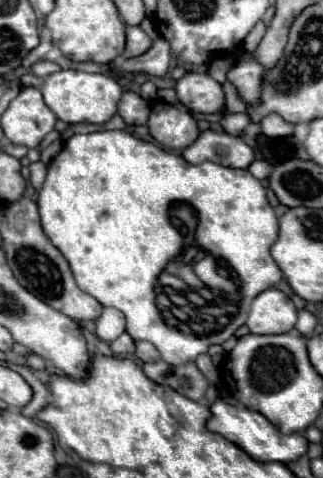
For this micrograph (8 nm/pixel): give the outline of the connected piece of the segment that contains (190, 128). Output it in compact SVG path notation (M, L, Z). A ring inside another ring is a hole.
M155 100L151 104L149 116L151 136L165 148L183 150L199 138L199 128L195 118L181 106L167 104L165 100Z

